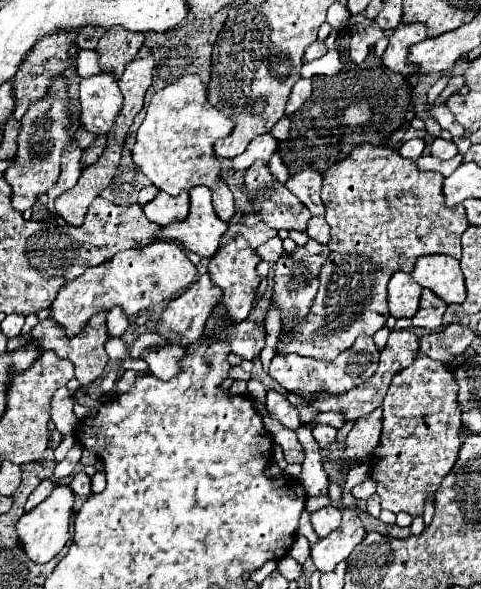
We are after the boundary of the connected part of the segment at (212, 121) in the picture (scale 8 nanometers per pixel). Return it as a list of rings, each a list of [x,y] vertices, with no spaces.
[[[185,75],[153,95],[147,115],[137,131],[133,161],[155,187],[167,191],[169,195],[179,195],[179,191],[207,185],[211,189],[217,217],[229,223],[235,215],[233,193],[225,179],[221,179],[221,163],[217,161],[213,145],[217,139],[227,137],[233,127],[235,121],[211,105],[209,91],[199,75]]]

